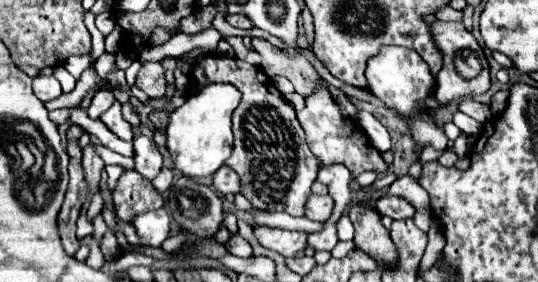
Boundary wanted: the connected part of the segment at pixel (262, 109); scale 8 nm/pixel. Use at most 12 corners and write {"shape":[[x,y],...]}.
{"shape":[[206,55],[192,93],[232,83],[226,165],[262,211],[304,217],[320,163],[260,67]]}

